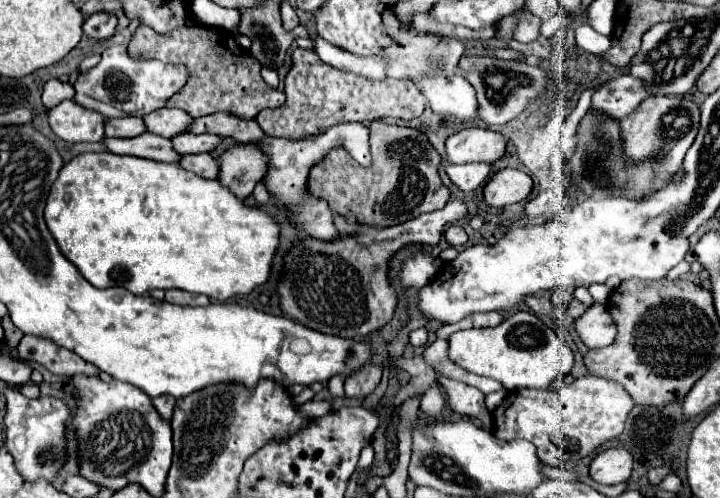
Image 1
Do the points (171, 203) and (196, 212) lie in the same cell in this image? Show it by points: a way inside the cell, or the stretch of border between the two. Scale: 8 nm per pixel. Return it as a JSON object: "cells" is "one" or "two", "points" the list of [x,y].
{"cells":"one","points":[[184,208]]}

